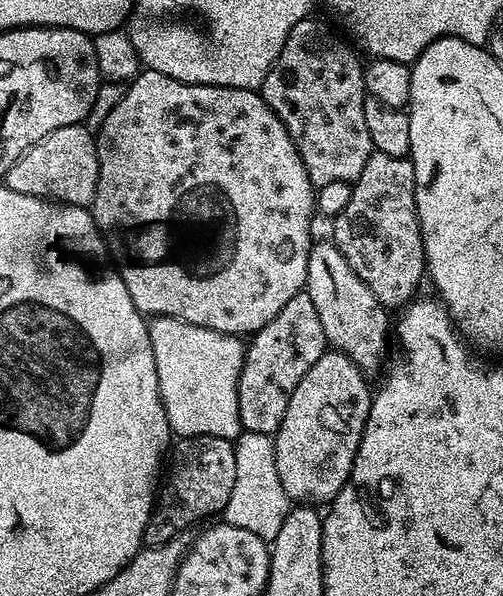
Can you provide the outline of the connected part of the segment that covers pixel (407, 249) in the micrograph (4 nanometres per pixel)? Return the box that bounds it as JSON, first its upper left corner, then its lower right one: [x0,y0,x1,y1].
[331,151,426,309]

